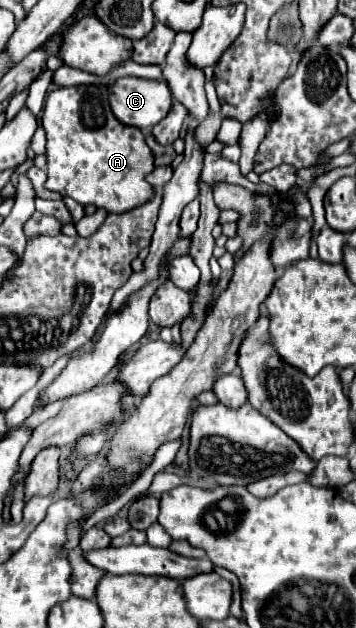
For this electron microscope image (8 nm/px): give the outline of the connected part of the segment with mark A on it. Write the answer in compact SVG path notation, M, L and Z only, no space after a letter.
M101 85L51 91L41 113L41 125L47 135L47 189L73 197L81 205L105 207L111 213L131 211L155 193L145 181L155 169L151 149L139 129L117 121Z

